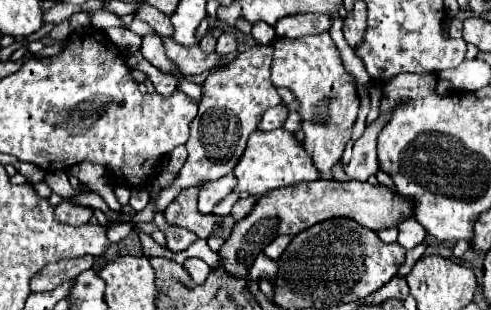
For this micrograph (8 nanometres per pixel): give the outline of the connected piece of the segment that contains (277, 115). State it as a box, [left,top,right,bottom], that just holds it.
[259,104,287,132]

